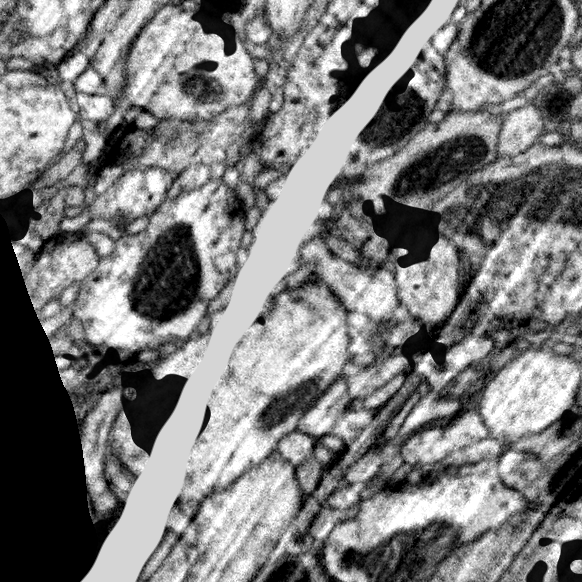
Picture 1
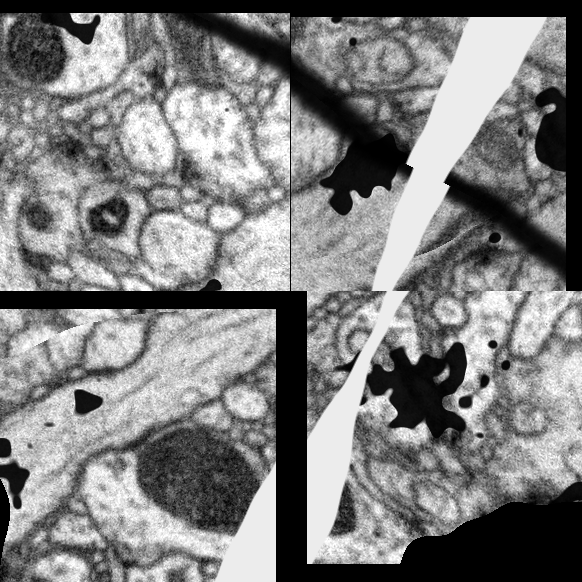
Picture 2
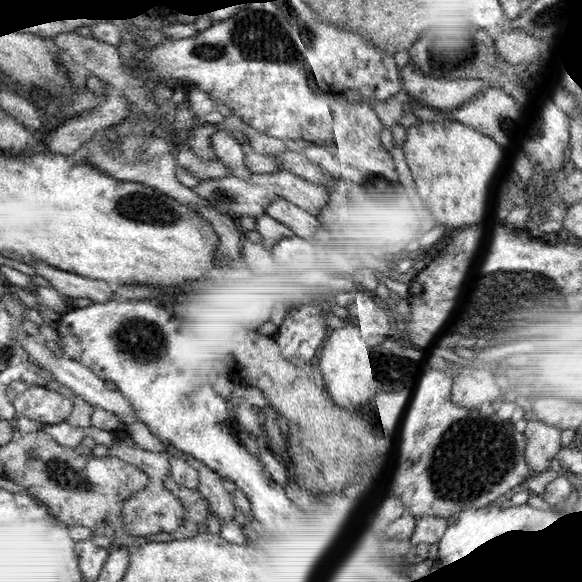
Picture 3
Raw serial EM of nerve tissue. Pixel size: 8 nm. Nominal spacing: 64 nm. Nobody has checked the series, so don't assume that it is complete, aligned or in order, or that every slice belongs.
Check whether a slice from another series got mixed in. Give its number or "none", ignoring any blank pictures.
2

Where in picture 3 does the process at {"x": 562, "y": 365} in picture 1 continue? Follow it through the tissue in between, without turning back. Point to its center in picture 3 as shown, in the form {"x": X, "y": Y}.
{"x": 462, "y": 179}

